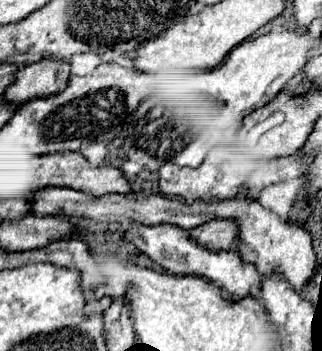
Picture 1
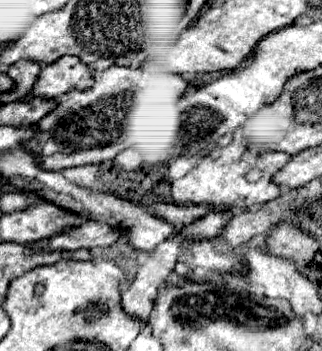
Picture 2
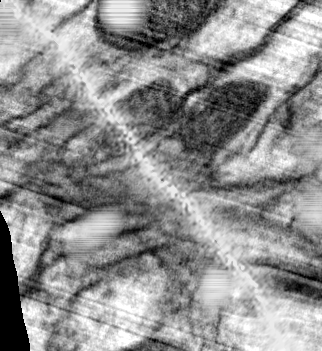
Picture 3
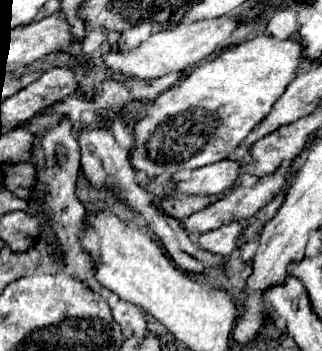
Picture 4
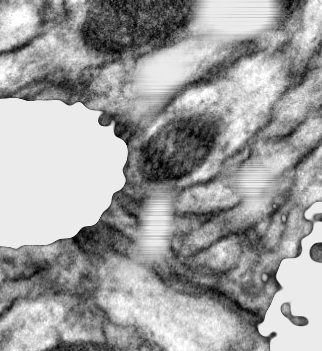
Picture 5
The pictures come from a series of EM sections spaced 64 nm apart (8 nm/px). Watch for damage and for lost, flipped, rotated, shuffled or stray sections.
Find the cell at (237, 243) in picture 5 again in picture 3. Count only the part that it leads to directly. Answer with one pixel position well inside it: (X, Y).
(282, 210)

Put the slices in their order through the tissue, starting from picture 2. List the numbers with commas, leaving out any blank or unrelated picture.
2, 3, 1, 5, 4

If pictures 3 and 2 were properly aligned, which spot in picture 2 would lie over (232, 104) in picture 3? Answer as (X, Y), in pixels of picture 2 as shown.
(192, 124)

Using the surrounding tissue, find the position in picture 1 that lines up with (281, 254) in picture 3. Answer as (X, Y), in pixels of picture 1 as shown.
(218, 268)

